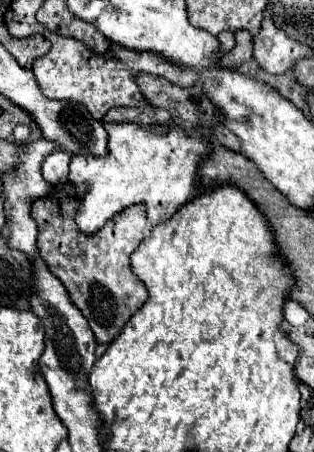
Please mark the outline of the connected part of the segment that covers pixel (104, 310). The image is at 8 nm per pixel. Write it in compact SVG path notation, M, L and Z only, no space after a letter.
M60 196L52 198L56 202L56 210L48 210L48 198L40 200L32 208L32 216L38 222L38 250L40 256L46 260L52 274L56 274L70 292L72 302L80 308L86 316L96 342L110 344L130 320L130 316L146 302L146 286L134 278L130 270L130 254L140 246L144 240L146 230L146 216L144 206L130 206L124 214L106 222L106 226L94 236L82 236L76 230L74 214L78 206L76 196Z

